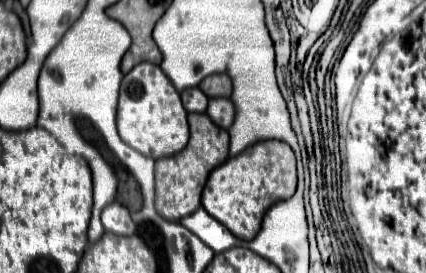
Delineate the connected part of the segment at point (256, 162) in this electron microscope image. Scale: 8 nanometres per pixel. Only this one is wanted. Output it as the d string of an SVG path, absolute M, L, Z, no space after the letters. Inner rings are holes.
M264 140L248 146L228 162L210 172L202 192L204 210L224 224L234 236L252 240L260 230L264 212L278 200L286 200L296 192L296 158L286 142Z

